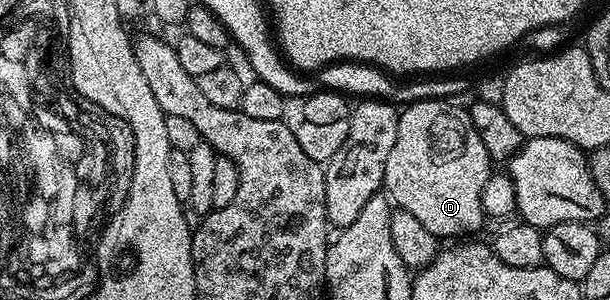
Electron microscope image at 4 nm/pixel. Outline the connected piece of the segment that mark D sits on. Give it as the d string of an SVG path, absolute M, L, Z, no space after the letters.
M426 100L410 102L400 111L399 132L395 136L395 145L391 147L391 156L387 156L383 190L398 210L411 212L427 232L431 232L438 240L461 240L482 229L487 219L485 202L481 197L485 194L485 185L489 182L489 166L491 159L487 156L487 148L483 148L483 140L479 140L479 132L475 132L475 124L471 124L469 111L463 105L452 106L449 100Z

